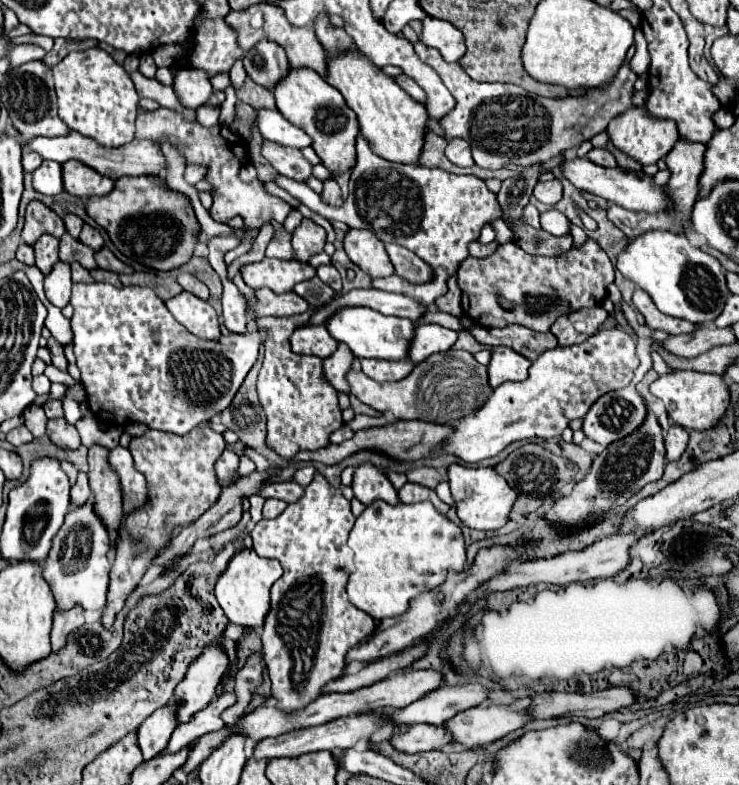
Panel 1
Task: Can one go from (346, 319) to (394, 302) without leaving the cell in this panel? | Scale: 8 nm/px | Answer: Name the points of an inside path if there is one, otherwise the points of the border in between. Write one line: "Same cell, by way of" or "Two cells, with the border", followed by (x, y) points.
Two cells, with the border (324, 324), (330, 318), (330, 315), (342, 310), (342, 307), (355, 306), (371, 307), (374, 311), (382, 313), (382, 315), (406, 318), (416, 323)

